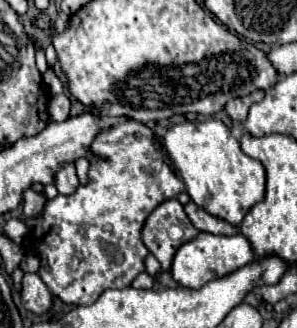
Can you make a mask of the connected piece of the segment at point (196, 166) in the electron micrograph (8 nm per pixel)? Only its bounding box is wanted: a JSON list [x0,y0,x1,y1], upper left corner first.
[163,120,265,226]

